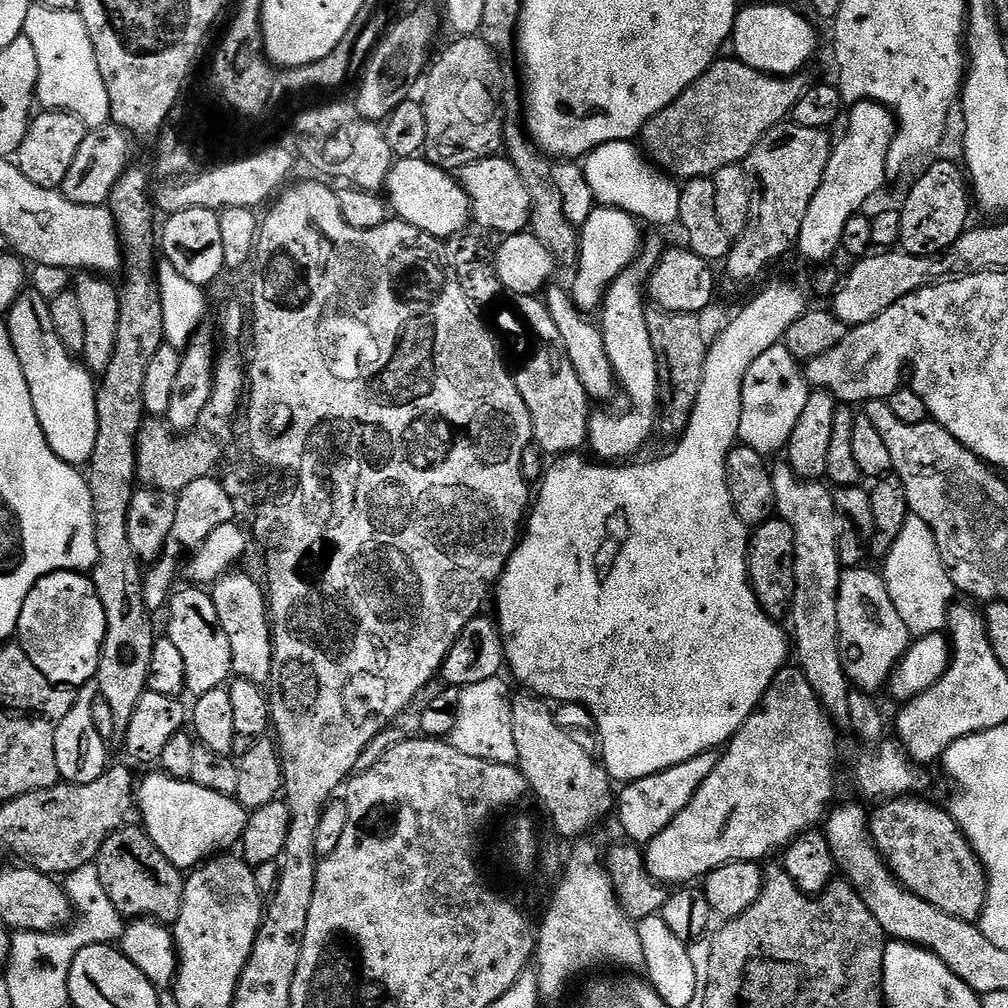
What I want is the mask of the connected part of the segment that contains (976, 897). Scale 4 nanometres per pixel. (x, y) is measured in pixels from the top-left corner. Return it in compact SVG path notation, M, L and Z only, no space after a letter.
M919 795L897 796L894 800L883 801L871 809L868 831L872 833L872 843L884 857L885 864L891 868L896 879L908 891L918 898L930 902L930 906L938 906L938 910L946 910L954 918L962 918L973 922L979 921L984 904L988 901L988 875L984 873L984 864L977 858L975 850L964 837L964 831L954 822L954 818L943 807L940 808Z

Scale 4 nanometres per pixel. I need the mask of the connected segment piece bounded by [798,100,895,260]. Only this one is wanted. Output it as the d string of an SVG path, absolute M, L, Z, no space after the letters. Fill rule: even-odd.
M863 100L851 105L847 116L848 129L841 140L835 141L830 162L826 162L826 174L822 174L822 186L818 186L818 194L814 194L806 218L802 218L798 252L808 260L828 260L835 252L839 253L846 222L861 215L868 199L889 179L888 151L895 136L892 110L884 104Z

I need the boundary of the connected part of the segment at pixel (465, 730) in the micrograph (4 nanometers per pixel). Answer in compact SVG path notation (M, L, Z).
M504 678L474 682L470 686L461 688L460 701L458 702L458 722L454 726L450 737L452 745L458 750L462 750L462 754L470 754L470 758L482 758L486 762L498 762L499 764L516 764L518 746L514 746L513 695L513 689L508 689L508 684L504 681Z

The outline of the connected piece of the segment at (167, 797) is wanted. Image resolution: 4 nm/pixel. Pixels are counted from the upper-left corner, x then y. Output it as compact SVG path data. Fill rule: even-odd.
M152 771L138 784L138 816L154 846L170 858L174 867L191 870L231 849L228 848L231 844L241 843L250 812L240 805L239 800L195 784L192 780L175 780L165 772Z

